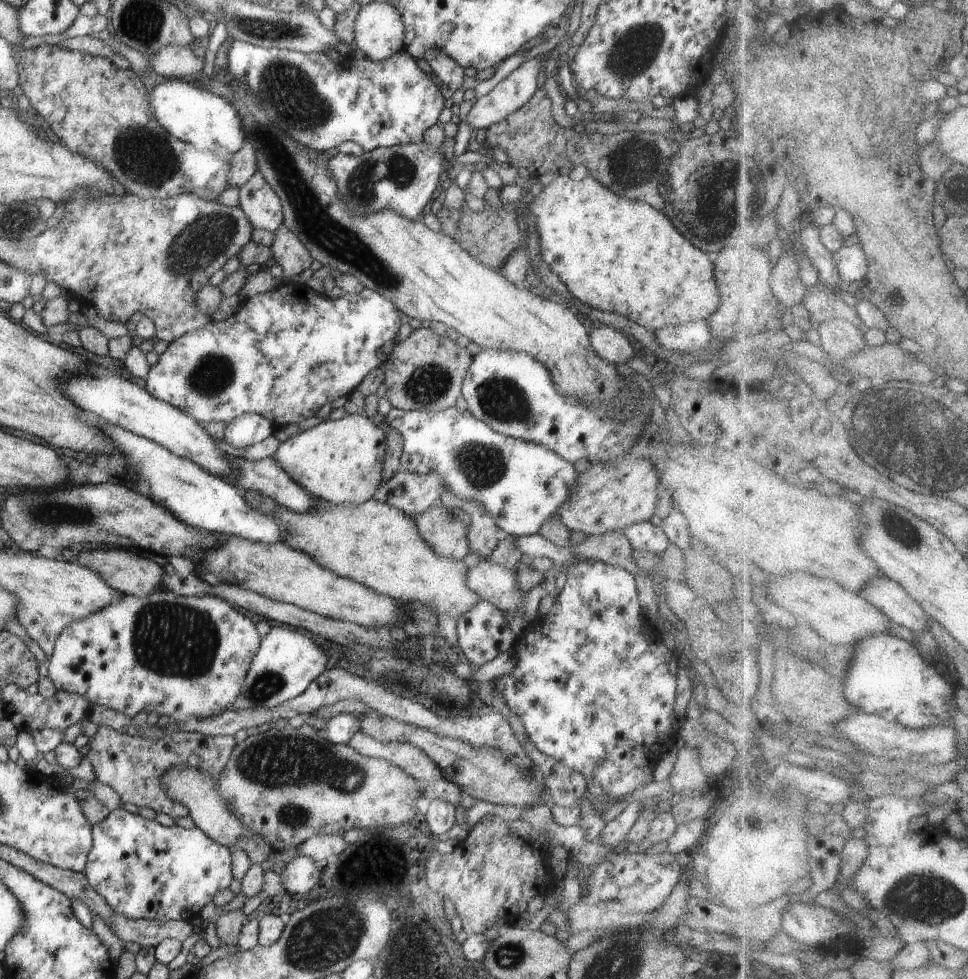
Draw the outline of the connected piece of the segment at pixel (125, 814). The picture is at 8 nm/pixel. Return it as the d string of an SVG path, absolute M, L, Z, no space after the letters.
M120 808L111 810L104 820L93 825L92 836L93 846L83 870L84 876L113 912L130 920L161 920L162 923L182 919L197 921L200 910L212 902L214 894L228 888L234 880L232 852L210 840L198 827L163 826L156 819L145 819Z

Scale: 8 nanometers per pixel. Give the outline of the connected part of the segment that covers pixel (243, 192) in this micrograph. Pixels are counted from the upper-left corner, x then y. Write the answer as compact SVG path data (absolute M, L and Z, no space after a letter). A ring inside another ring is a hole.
M258 170L239 188L238 207L252 228L275 232L283 225L281 200Z

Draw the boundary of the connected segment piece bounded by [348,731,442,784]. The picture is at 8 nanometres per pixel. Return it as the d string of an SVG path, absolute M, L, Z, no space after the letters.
M358 731L350 738L348 746L364 756L386 760L398 766L408 776L416 778L419 783L432 783L442 778L441 770L432 759L428 758L420 748L408 742L380 742Z

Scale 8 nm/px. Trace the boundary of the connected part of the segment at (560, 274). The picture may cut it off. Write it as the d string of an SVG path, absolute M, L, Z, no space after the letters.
M558 175L550 184L544 186L542 192L536 197L532 197L531 202L522 209L523 215L532 215L535 218L535 229L538 235L540 253L542 254L543 262L546 263L550 270L566 285L570 294L575 300L582 302L606 312L616 312L619 315L625 316L628 320L648 328L648 330L656 331L660 328L668 326L676 326L682 322L692 322L692 320L704 320L710 314L716 312L716 308L720 306L720 294L718 294L718 286L714 280L714 264L708 258L706 252L698 250L694 244L690 244L672 224L670 220L660 212L654 210L648 204L640 204L640 202L632 202L627 198L618 196L612 190L608 190L607 186L600 184L596 178L587 176L580 181L572 180L568 175Z

